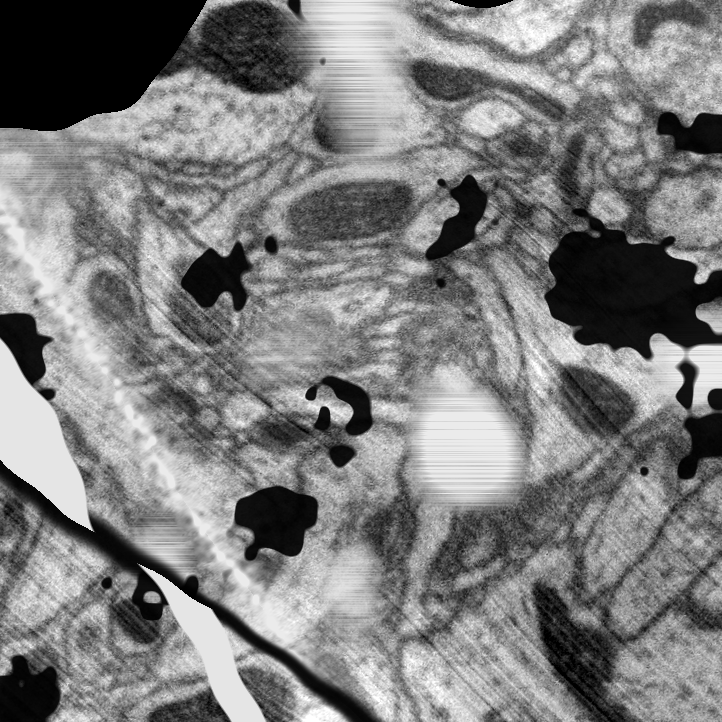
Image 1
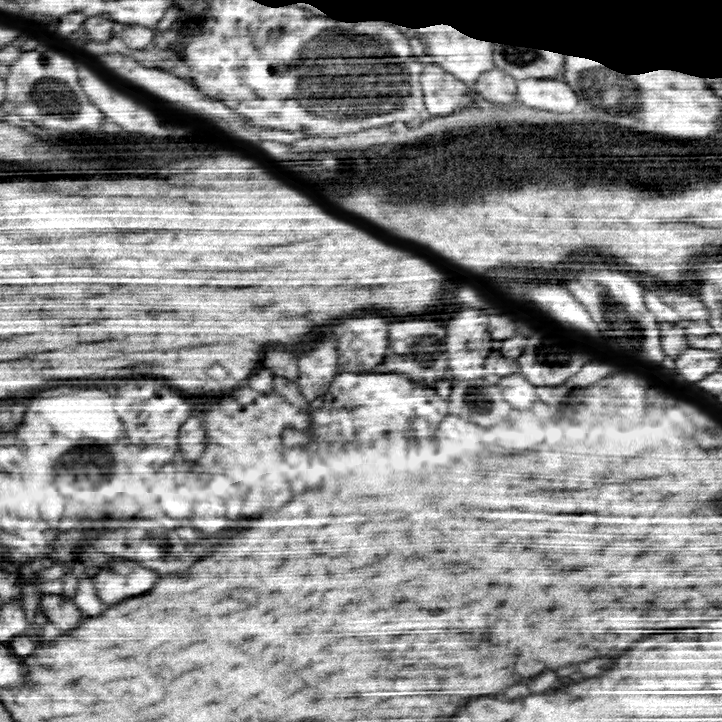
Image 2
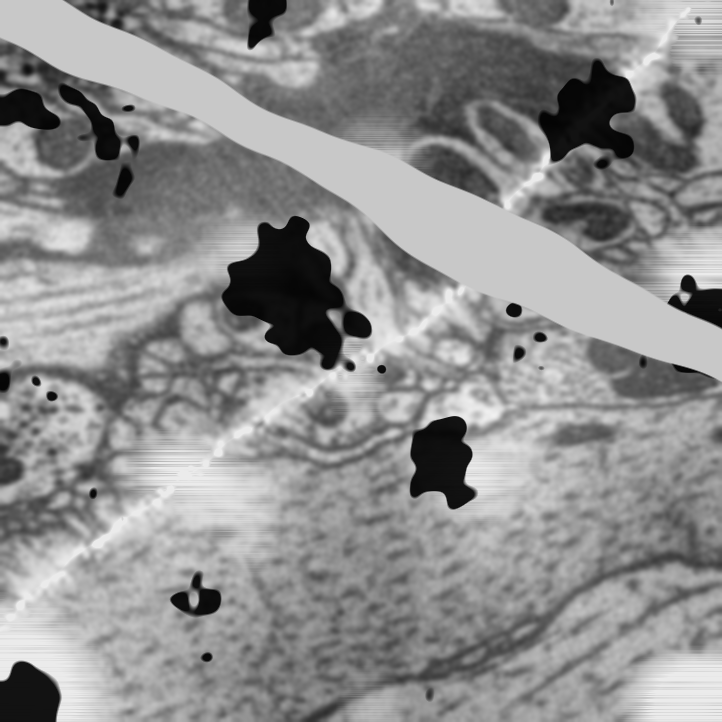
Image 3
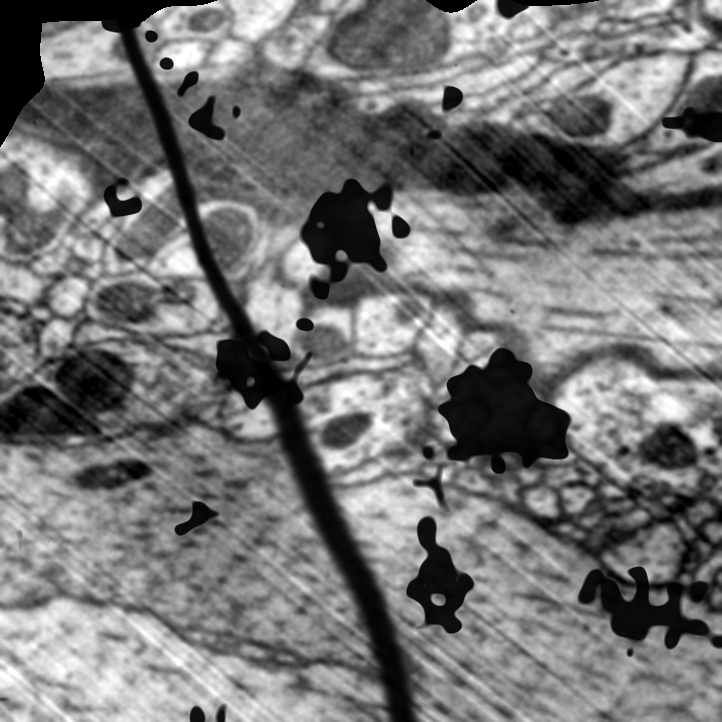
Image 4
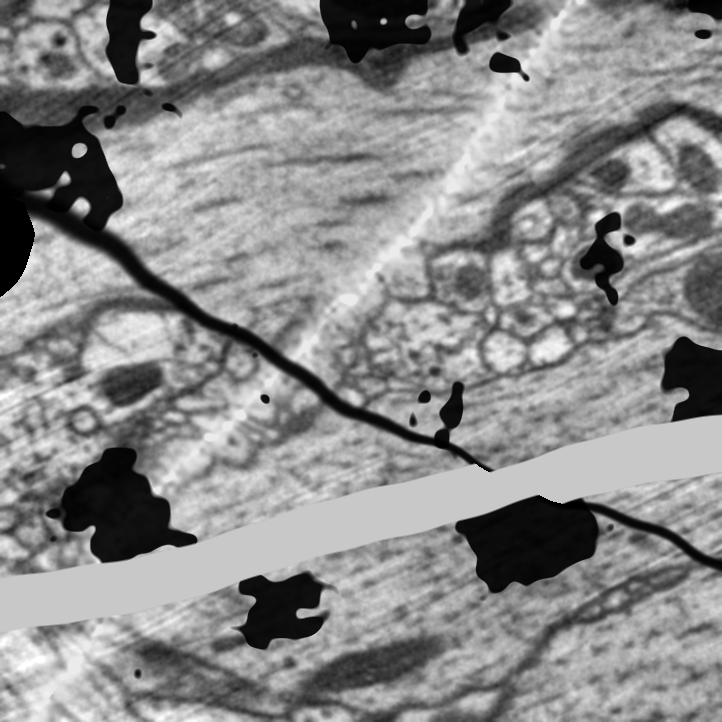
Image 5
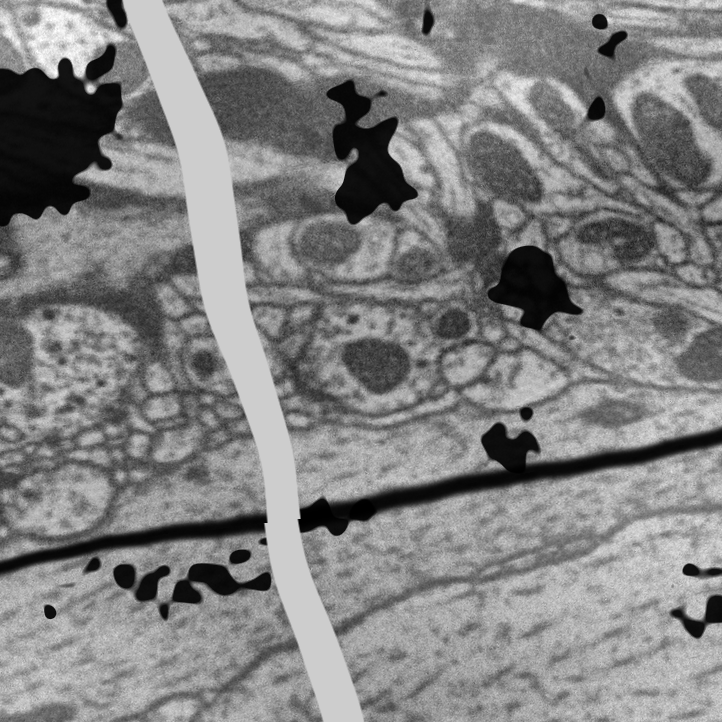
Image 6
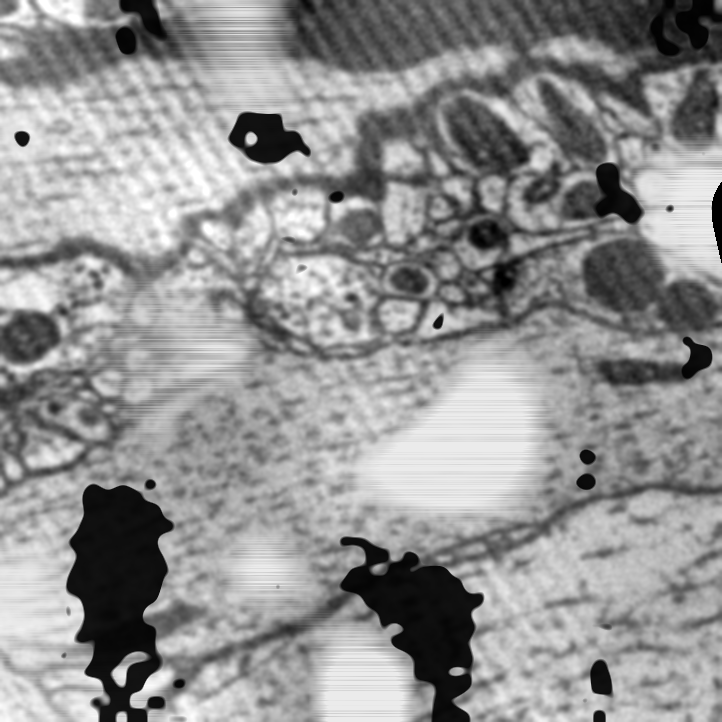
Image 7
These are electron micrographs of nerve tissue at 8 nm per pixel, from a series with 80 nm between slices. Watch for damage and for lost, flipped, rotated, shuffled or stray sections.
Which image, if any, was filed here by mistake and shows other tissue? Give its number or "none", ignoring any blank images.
1

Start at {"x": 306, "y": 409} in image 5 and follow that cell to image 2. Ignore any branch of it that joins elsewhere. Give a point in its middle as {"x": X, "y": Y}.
{"x": 275, "y": 495}

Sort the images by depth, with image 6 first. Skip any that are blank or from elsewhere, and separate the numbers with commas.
6, 3, 4, 7, 2, 5

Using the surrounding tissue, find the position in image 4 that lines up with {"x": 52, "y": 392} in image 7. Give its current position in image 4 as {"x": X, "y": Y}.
{"x": 643, "y": 508}

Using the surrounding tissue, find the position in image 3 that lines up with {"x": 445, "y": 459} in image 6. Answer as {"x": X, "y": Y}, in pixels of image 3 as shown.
{"x": 398, "y": 495}

